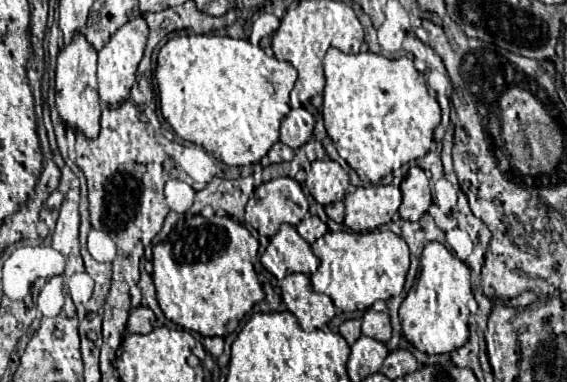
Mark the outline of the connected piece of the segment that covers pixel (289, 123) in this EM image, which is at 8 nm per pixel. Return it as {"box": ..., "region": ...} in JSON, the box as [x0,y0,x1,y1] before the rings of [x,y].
{"box":[279,108,315,150],"region":[[[295,108],[281,120],[281,138],[279,140],[295,150],[311,140],[313,126],[315,126],[313,114],[307,112],[305,108]]]}

